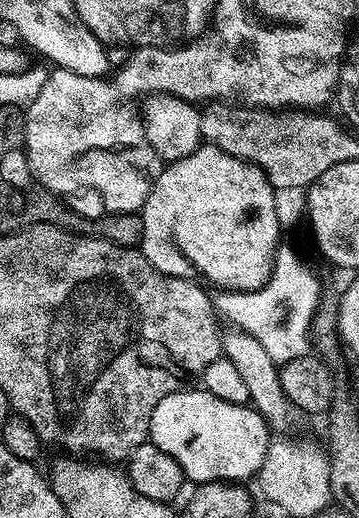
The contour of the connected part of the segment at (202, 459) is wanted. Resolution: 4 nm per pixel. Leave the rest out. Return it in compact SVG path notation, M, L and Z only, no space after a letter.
M205 390L198 392L173 392L152 410L149 443L160 446L164 454L172 454L182 468L183 477L187 481L195 480L198 486L217 484L219 482L246 482L246 479L257 477L260 466L264 462L266 452L270 448L272 431L265 419L250 404L233 404L224 402L224 398L216 398Z

